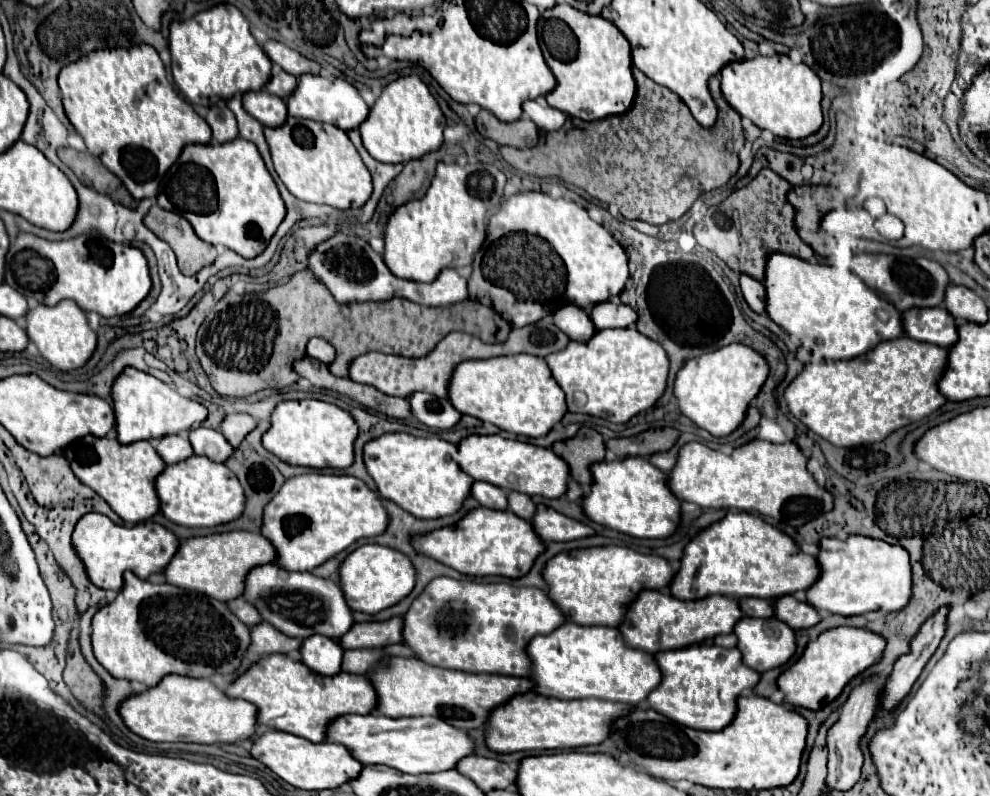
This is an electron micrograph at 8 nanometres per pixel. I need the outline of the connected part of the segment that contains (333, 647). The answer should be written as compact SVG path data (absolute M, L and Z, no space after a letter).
M311 635L311 639L303 639L299 653L301 663L319 675L335 675L341 671L343 649L335 639L325 635Z

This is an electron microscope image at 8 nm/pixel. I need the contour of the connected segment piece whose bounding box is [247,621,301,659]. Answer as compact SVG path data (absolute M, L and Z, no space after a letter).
M267 621L249 627L249 631L251 631L251 647L247 649L247 659L251 659L251 655L263 657L271 653L291 653L291 651L295 653L301 645L301 639L291 639L279 633Z

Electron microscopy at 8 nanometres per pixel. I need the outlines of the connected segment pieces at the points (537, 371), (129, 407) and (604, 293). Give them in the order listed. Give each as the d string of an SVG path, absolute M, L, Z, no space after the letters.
M503 355L463 361L451 373L447 393L451 405L459 413L493 423L501 431L525 437L547 435L567 411L565 395L547 369L545 359L535 355Z
M125 367L111 387L113 411L115 411L115 431L119 443L135 443L141 439L161 439L163 435L189 431L195 423L201 423L207 417L207 409L191 399L181 397L171 385L139 371Z
M527 191L507 197L501 209L489 217L487 237L481 249L475 253L471 267L469 297L475 299L477 289L483 291L483 295L489 297L491 307L513 327L535 323L545 313L551 315L551 311L559 309L561 305L573 303L587 309L595 303L607 301L609 297L617 297L629 277L623 247L603 225L595 223L581 205L565 199L553 199L541 191Z

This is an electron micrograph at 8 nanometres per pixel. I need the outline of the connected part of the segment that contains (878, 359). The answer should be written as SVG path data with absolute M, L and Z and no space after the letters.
M897 337L849 361L805 363L783 397L791 415L821 439L837 447L857 447L883 441L891 431L937 411L947 401L937 391L937 379L945 365L947 349Z

